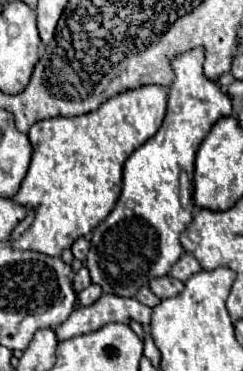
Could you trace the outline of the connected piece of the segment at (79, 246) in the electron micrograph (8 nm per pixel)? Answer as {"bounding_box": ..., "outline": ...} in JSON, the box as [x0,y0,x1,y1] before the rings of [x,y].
{"bounding_box":[72,238,90,262],"outline":[[[78,238],[78,240],[72,244],[72,252],[74,252],[74,256],[76,256],[80,262],[86,262],[88,248],[90,248],[90,244],[88,244],[86,238]]]}

